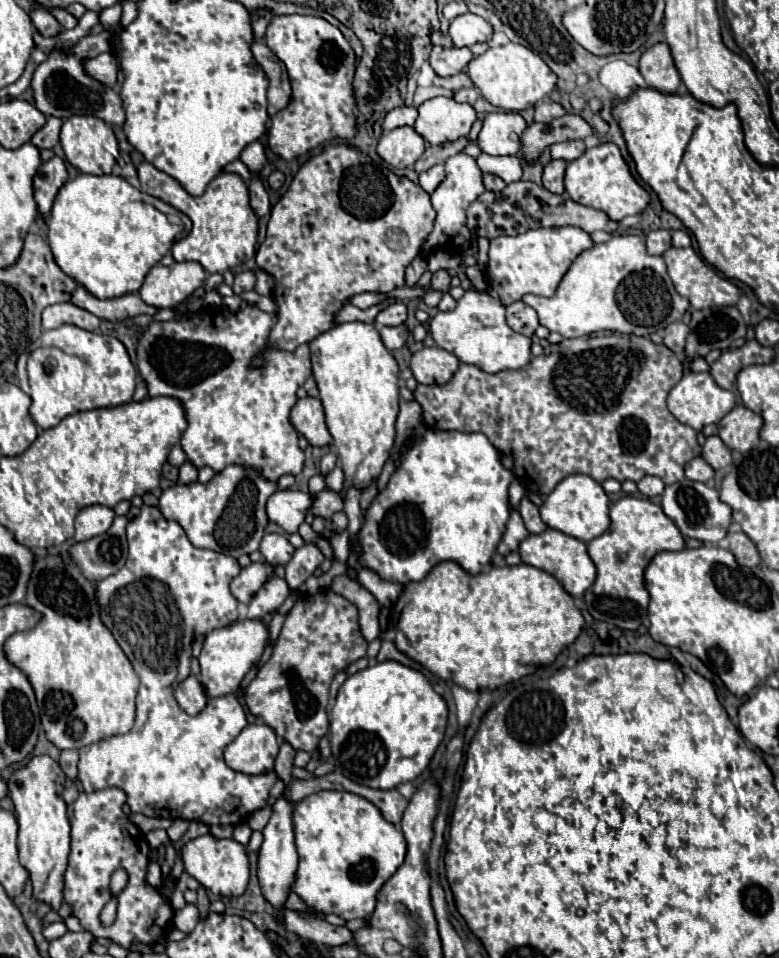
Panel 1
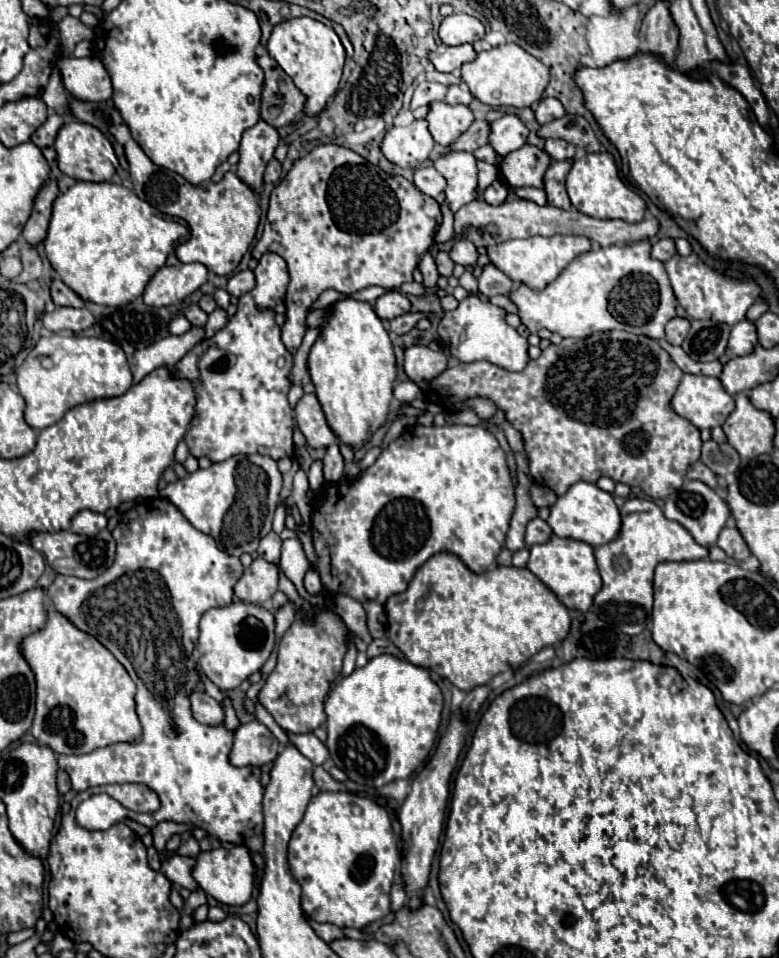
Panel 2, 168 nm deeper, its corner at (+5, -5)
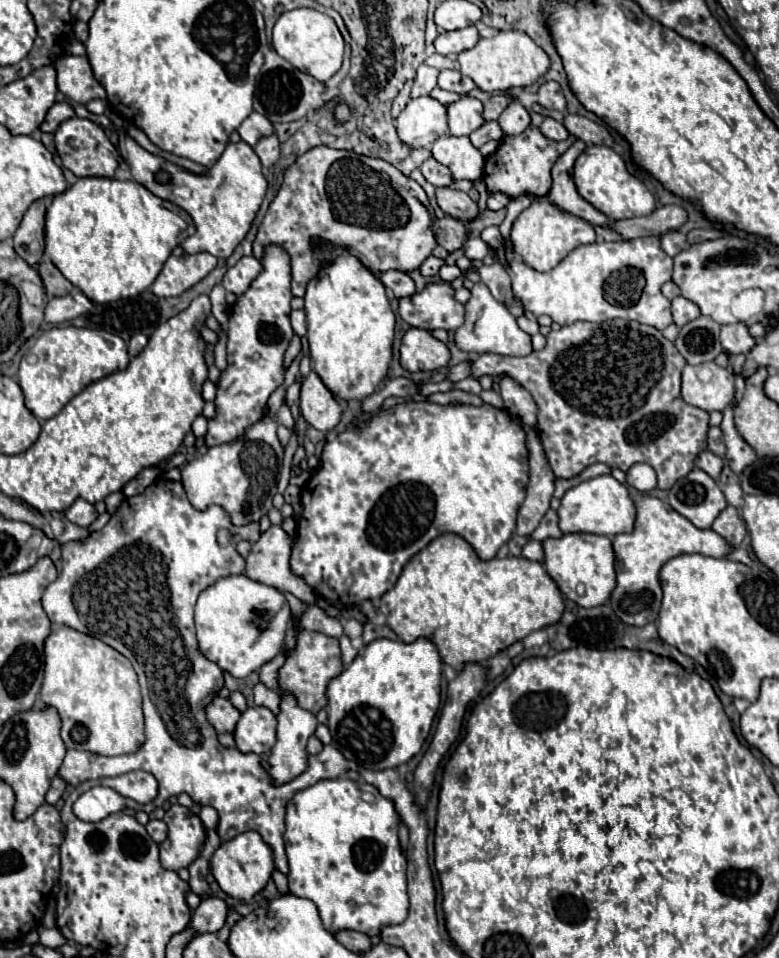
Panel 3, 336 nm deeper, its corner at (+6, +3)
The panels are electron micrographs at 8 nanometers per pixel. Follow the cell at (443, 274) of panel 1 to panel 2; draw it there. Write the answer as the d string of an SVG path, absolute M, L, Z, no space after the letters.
M440 251L440 253L436 253L436 267L438 267L438 273L442 275L442 277L450 277L452 275L452 269L454 269L454 263L452 263L452 259L448 257L448 253L446 251Z

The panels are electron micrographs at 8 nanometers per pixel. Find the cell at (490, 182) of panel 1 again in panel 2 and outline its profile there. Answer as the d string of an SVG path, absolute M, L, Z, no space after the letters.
M494 181L484 193L482 193L482 199L490 205L500 205L502 201L506 201L510 195L508 187L502 183L502 181Z

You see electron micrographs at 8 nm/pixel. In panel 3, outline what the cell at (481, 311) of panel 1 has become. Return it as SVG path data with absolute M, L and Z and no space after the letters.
M475 283L465 309L465 323L455 331L455 343L459 349L467 353L499 353L515 357L523 357L533 351L531 337L517 325L517 319L491 295L483 283Z

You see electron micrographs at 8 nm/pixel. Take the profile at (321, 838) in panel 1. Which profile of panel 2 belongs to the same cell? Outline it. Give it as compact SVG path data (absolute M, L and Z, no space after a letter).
M320 791L306 807L306 813L292 833L288 845L288 865L302 887L302 911L318 923L332 923L336 927L356 927L382 919L390 911L390 887L394 871L400 863L398 841L394 837L388 811L370 799L348 791Z

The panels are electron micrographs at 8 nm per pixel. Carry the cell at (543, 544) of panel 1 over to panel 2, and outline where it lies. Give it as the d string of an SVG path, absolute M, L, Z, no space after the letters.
M552 535L546 543L532 545L528 569L544 585L548 585L568 609L586 611L592 605L592 597L602 587L602 579L594 561L594 549L588 543L574 541L574 539L562 539L562 537Z

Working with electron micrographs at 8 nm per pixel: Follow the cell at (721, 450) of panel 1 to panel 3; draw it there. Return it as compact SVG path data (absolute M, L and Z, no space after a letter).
M711 427L709 429L709 437L707 437L707 443L709 443L709 451L717 453L719 457L725 455L725 443L723 443L723 433L719 427Z

